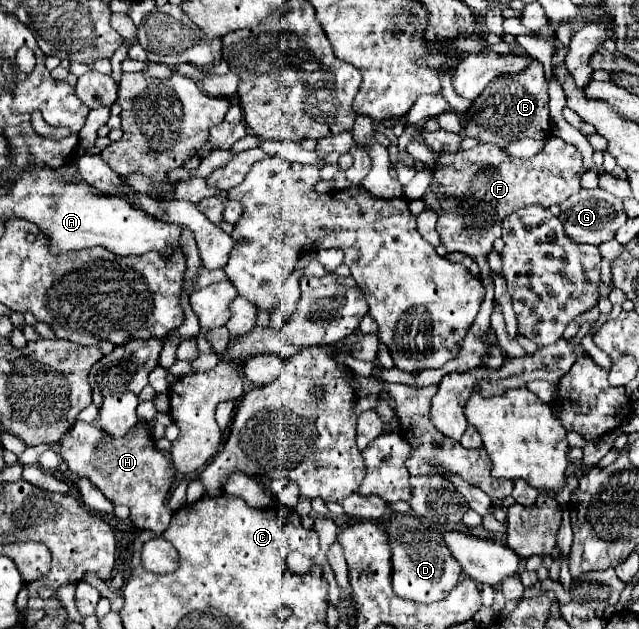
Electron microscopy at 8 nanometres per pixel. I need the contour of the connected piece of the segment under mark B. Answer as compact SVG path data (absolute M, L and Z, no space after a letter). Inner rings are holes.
M536 61L518 75L502 75L494 79L474 101L470 109L470 123L472 117L480 143L506 147L508 143L526 137L538 141L546 139L550 135L550 119L548 119L548 83L544 67Z

